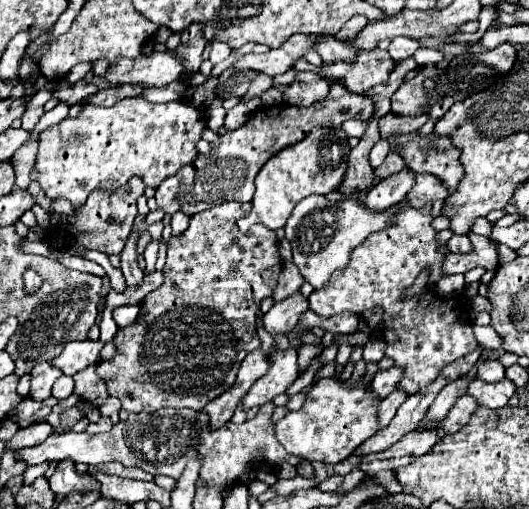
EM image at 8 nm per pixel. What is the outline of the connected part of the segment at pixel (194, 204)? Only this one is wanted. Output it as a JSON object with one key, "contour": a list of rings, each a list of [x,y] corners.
{"contour":[[[331,83],[329,93],[323,99],[317,99],[311,107],[293,107],[285,103],[281,107],[259,107],[247,117],[245,125],[241,125],[235,131],[227,131],[217,141],[213,141],[209,153],[199,153],[193,163],[181,167],[181,171],[165,179],[155,193],[157,205],[169,215],[173,215],[175,211],[183,211],[191,217],[223,201],[247,203],[253,199],[255,193],[255,175],[283,147],[307,137],[313,127],[341,127],[347,119],[367,121],[371,115],[373,101],[369,97],[347,91],[339,83]]]}

